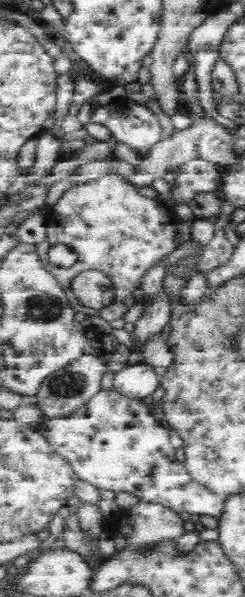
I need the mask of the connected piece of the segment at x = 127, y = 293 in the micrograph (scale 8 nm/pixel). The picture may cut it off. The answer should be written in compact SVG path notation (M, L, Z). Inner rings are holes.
M113 175L111 179L91 180L88 184L74 185L67 190L56 202L47 214L48 230L46 244L38 247L40 260L44 268L49 270L66 291L70 306L75 311L82 312L87 317L99 316L105 321L112 322L118 318L124 318L124 314L137 303L134 292L141 288L142 279L145 274L157 267L166 257L170 256L179 244L178 223L179 218L176 211L162 207L157 198L146 198L138 194L138 186L132 185L129 178L122 175ZM54 244L65 244L78 254L76 262L68 268L58 267L48 262L46 246ZM85 270L100 270L105 272L114 283L114 302L110 306L95 309L84 306L72 290L73 280Z

